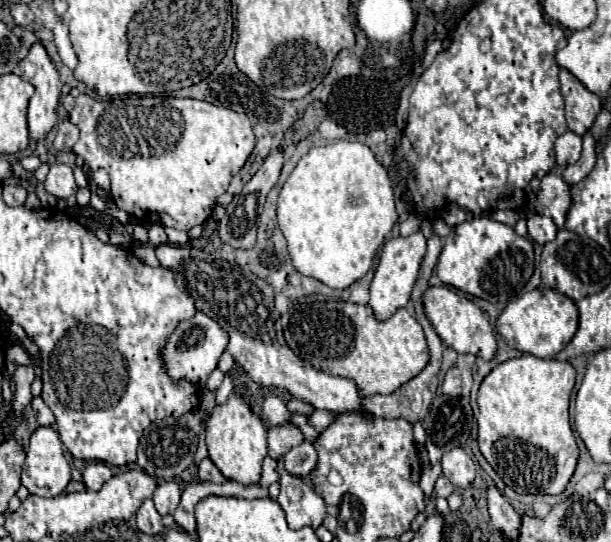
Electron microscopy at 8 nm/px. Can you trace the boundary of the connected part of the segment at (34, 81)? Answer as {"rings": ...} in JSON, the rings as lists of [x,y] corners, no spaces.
{"rings":[[[34,44],[24,60],[20,60],[22,78],[30,82],[36,92],[28,106],[28,132],[32,140],[44,140],[58,124],[60,104],[60,74],[48,58],[42,44]]]}

